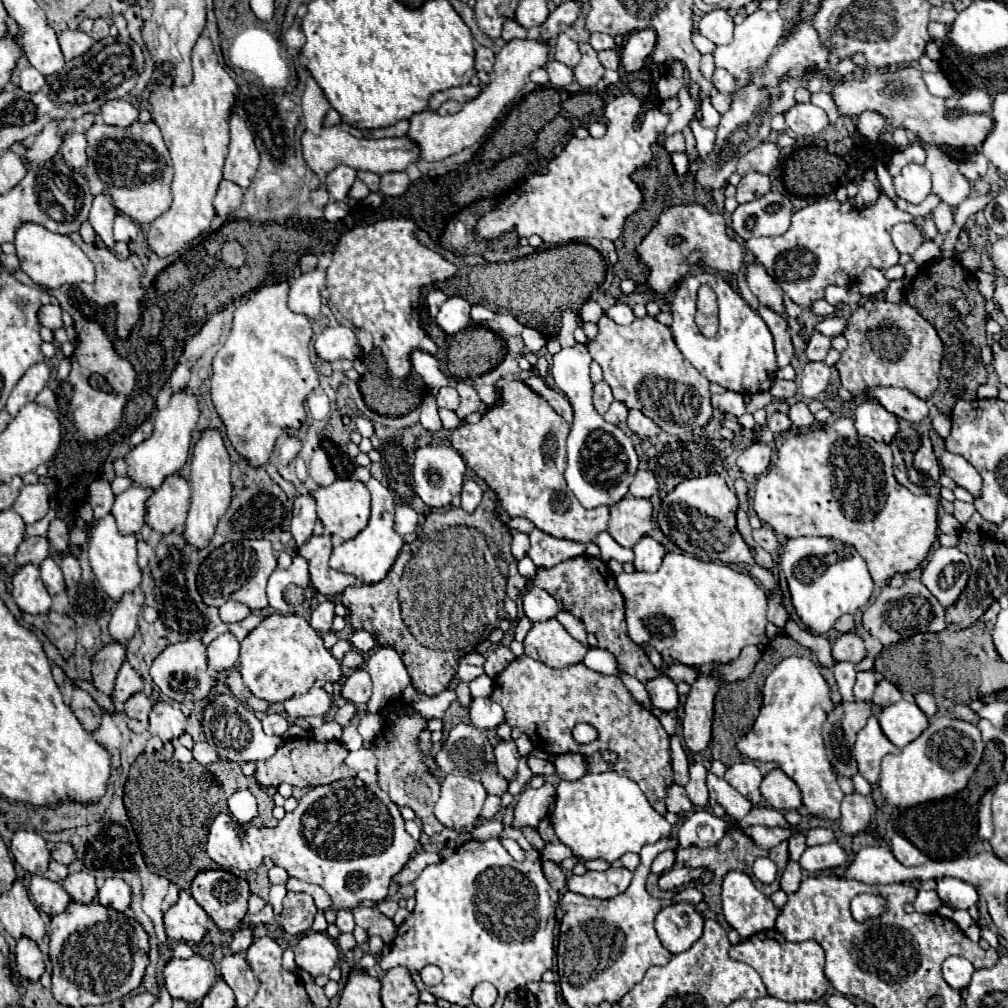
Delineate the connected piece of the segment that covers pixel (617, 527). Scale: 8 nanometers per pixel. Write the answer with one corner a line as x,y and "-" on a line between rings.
623,497
611,507
609,535
623,547
633,547
653,529
653,509
649,499

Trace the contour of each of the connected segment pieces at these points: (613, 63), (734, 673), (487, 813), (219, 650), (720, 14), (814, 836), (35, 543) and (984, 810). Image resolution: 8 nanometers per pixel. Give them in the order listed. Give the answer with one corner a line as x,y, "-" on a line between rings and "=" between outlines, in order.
611,49
611,51
601,51
601,53
599,53
599,61
601,61
603,67
617,71
617,67
619,67
619,53
617,53
615,49
=
747,645
741,655
731,663
731,667
723,667
719,669
721,673
721,679
723,681
739,681
739,679
745,679
751,675
755,663
761,659
761,649
755,647
755,645
=
489,795
485,799
485,805
483,805
483,811
481,811
481,817
483,819
491,819
493,815
497,815
497,811
501,809
501,799
497,795
=
223,633
207,645
207,665
211,671
227,671
239,659
239,641
231,633
=
713,9
701,17
699,33
715,45
725,45
733,39
733,17
723,9
=
817,827
817,829
809,829
809,831
805,833
805,837
807,837
807,845
809,845
809,847
835,841
833,831
831,831
831,829
821,829
821,827
=
27,537
17,553
15,553
15,561
9,561
5,565
5,573
9,577
13,577
13,573
21,567
21,565
27,565
27,563
33,563
33,565
39,565
45,557
49,555
49,541
45,537
=
987,791
979,805
979,837
991,839
993,823
991,823
991,791

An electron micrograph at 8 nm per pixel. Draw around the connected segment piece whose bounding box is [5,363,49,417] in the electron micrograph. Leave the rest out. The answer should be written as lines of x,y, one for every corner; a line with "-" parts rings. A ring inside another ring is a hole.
45,363
31,365
7,399
5,409
9,411
9,415
15,417
23,405
31,403
35,399
35,395
47,385
47,379
49,379
49,367

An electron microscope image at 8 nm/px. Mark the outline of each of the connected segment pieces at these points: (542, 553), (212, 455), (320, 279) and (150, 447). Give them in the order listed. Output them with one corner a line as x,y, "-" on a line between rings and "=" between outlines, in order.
533,529
529,533
529,541
531,541
531,549
529,549
531,561
537,567
545,567
545,569
585,553
583,543
557,539
557,537
551,537
551,535
547,535
547,533
539,531
539,529
=
205,429
201,433
201,437
195,441
193,447
193,457
191,457
191,477
189,477
189,485
191,485
191,509
189,509
189,517
183,529
185,539
201,549
209,543
217,521
223,517
223,513
227,511
229,503
231,503
231,461
229,461
229,453
227,447
223,443
223,437
217,429
=
317,267
309,273
303,273
297,279
291,279
291,293
289,293
289,309
295,313
303,313
309,319
319,315
321,305
321,289
325,287
325,269
=
185,391
175,393
165,409
155,411
155,429
149,439
135,445
123,459
127,463
127,477
131,479
131,485
147,487
147,489
159,489
163,479
167,475
177,473
187,457
191,447
191,433
199,419
199,403
197,397
187,395

